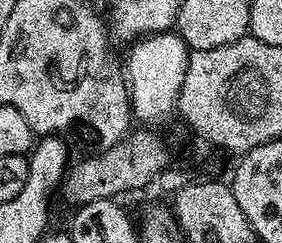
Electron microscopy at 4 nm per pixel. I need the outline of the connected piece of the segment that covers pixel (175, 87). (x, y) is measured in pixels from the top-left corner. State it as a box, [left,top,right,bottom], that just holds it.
[126,31,189,125]

